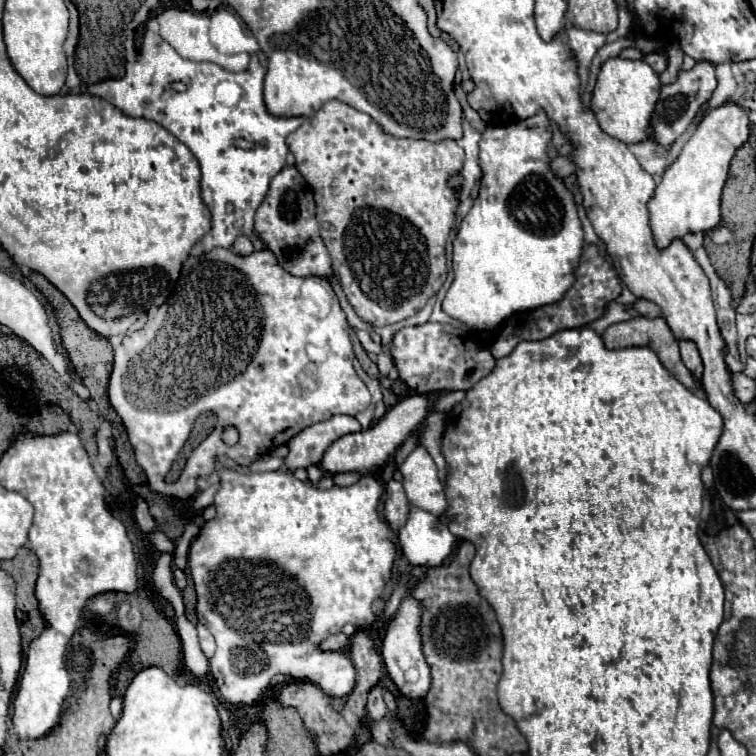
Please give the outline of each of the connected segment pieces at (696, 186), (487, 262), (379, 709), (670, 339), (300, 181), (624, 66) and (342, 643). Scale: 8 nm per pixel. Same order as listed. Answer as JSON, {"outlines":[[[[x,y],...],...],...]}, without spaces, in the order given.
{"outlines":[[[[733,102],[715,108],[701,120],[695,134],[683,146],[679,158],[665,170],[651,200],[647,202],[651,232],[659,248],[667,248],[673,240],[681,240],[685,234],[709,232],[719,226],[719,200],[729,174],[729,162],[747,138],[747,110]]],[[[537,112],[533,118],[509,126],[489,126],[481,136],[479,158],[483,182],[473,208],[463,218],[453,240],[455,280],[443,300],[443,312],[473,330],[493,330],[515,312],[559,302],[575,282],[575,268],[579,266],[583,252],[583,230],[573,196],[567,192],[563,180],[553,176],[549,170],[549,138],[551,126],[545,112]]],[[[375,686],[371,692],[369,692],[369,700],[367,700],[367,714],[371,720],[381,720],[389,714],[387,706],[385,706],[385,700],[383,700],[383,688],[381,686]]],[[[633,318],[633,320],[627,320],[627,322],[619,322],[619,324],[613,324],[609,326],[603,334],[603,342],[607,348],[629,348],[629,346],[649,346],[661,360],[661,364],[689,390],[699,390],[701,388],[701,382],[685,368],[685,364],[681,362],[681,356],[679,356],[679,348],[677,348],[677,338],[673,336],[671,328],[667,326],[667,322],[663,318]]],[[[285,166],[273,180],[267,198],[255,214],[255,230],[265,246],[275,252],[279,264],[295,276],[331,278],[331,258],[319,236],[319,222],[315,218],[315,202],[311,186],[295,166]]],[[[609,58],[605,60],[597,76],[597,84],[591,98],[591,110],[595,112],[601,128],[611,138],[617,138],[625,144],[639,144],[651,134],[651,116],[655,112],[659,92],[659,74],[655,74],[655,70],[647,62]]],[[[335,634],[335,636],[327,638],[327,640],[321,644],[323,650],[343,650],[343,648],[347,648],[347,646],[349,646],[349,638],[343,636],[343,634]]]]}

